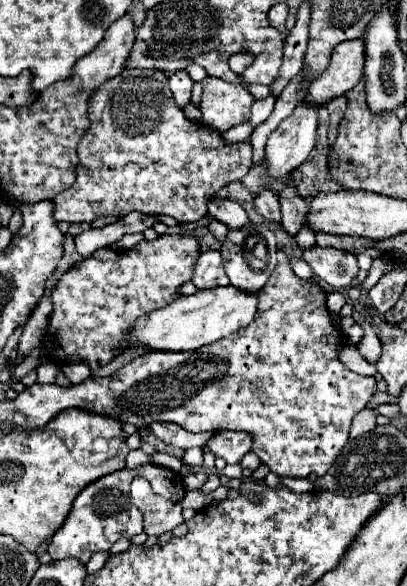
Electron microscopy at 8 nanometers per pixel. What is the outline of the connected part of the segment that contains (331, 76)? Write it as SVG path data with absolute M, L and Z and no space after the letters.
M352 39L340 43L332 51L330 67L308 87L306 101L314 105L324 105L334 97L350 91L364 77L366 51L362 39Z

